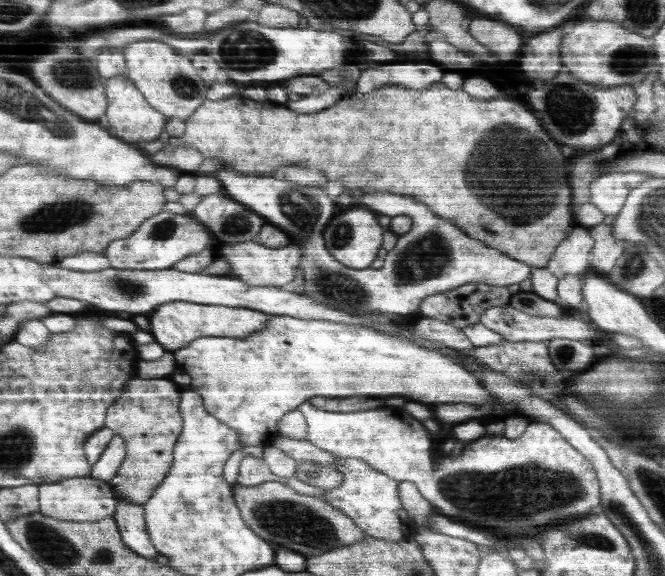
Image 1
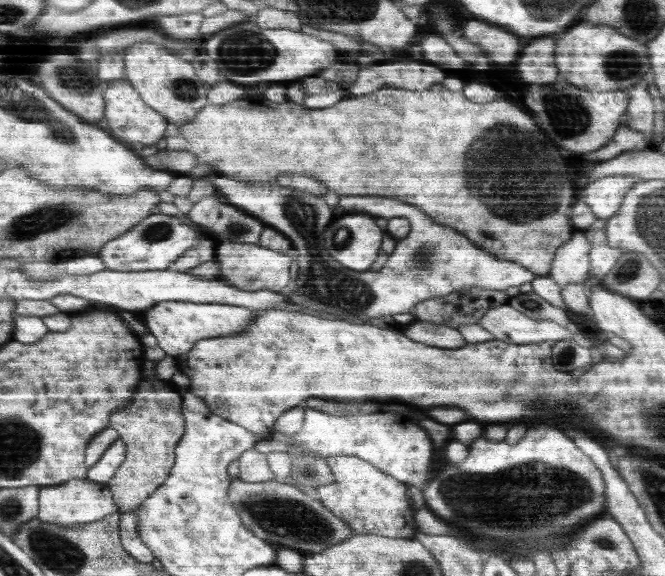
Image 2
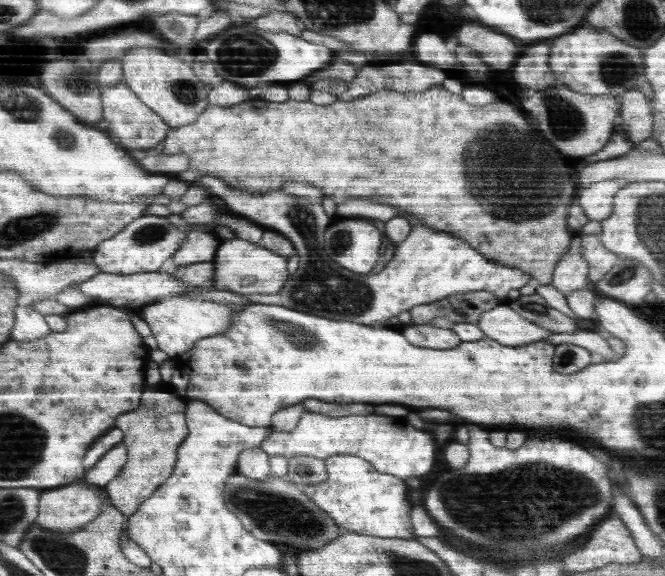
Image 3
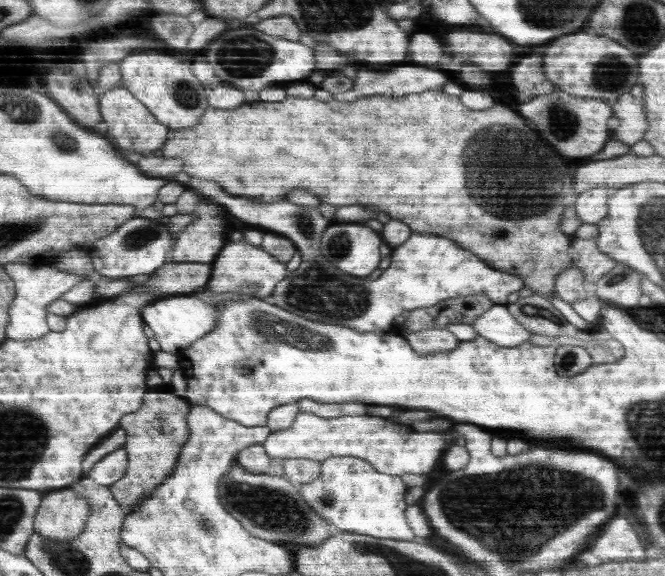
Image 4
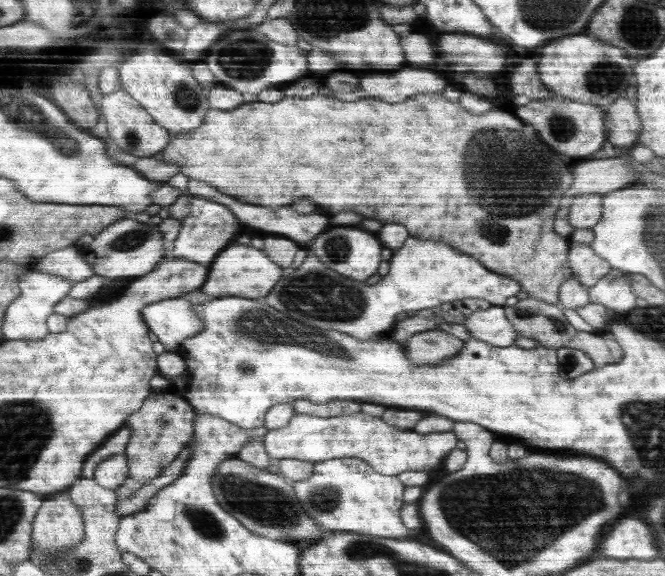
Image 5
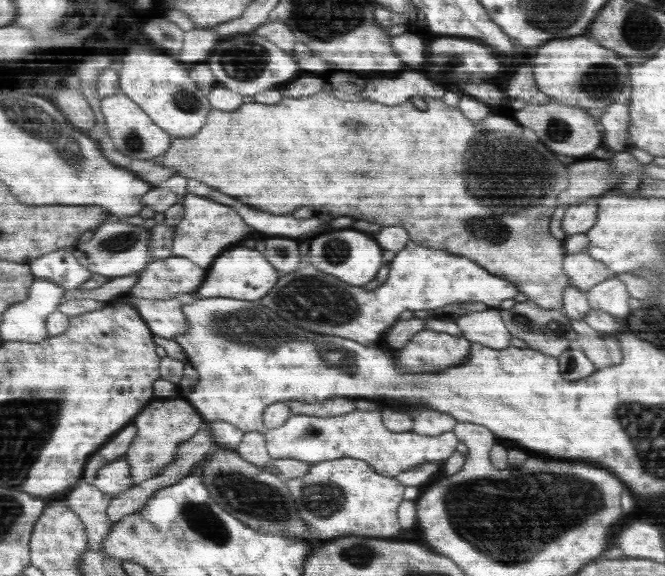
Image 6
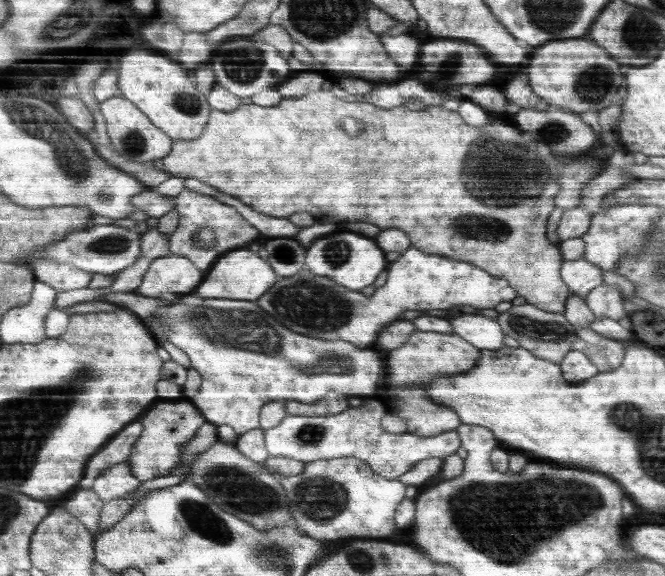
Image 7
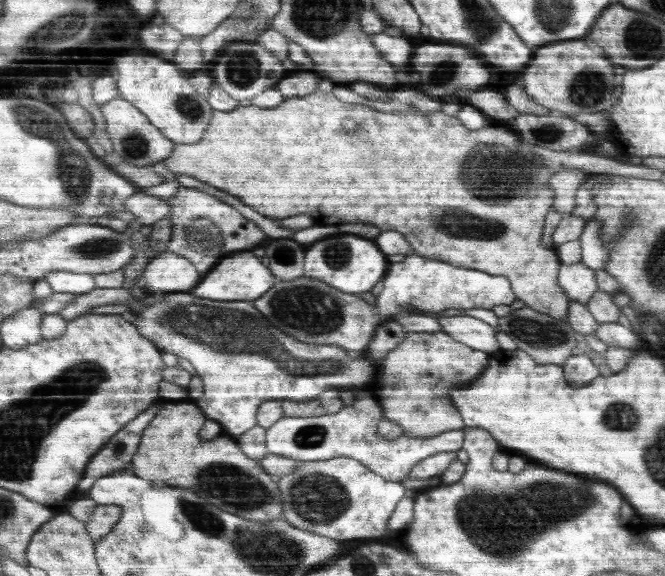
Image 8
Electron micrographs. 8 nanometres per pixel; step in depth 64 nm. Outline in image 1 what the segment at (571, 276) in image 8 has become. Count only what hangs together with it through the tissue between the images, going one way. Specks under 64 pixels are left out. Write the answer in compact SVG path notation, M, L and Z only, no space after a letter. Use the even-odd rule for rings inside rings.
M604 224L588 228L588 235L595 239L589 258L590 270L608 274L614 269L618 258L623 254L626 242L614 238L612 227Z

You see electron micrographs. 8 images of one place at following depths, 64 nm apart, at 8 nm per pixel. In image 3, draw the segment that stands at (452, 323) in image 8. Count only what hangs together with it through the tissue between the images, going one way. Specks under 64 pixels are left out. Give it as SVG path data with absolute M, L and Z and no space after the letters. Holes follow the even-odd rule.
M508 302L485 312L476 323L485 337L502 343L504 346L520 346L542 341L550 336L550 330L530 324L526 319L512 310Z

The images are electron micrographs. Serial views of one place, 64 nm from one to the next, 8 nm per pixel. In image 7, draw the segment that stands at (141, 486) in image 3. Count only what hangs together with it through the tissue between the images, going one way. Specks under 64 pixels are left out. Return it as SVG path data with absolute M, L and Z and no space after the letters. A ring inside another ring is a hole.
M184 399L162 400L154 403L150 410L141 417L142 438L138 437L138 446L133 446L128 465L138 480L152 480L156 477L168 476L172 470L180 466L181 448L196 434L196 430L204 424L205 415L196 410L197 405L186 404Z

